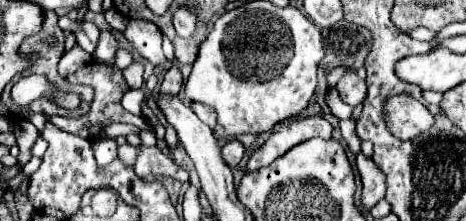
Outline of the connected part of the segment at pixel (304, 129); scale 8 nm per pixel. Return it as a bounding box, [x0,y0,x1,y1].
[245,116,333,172]

